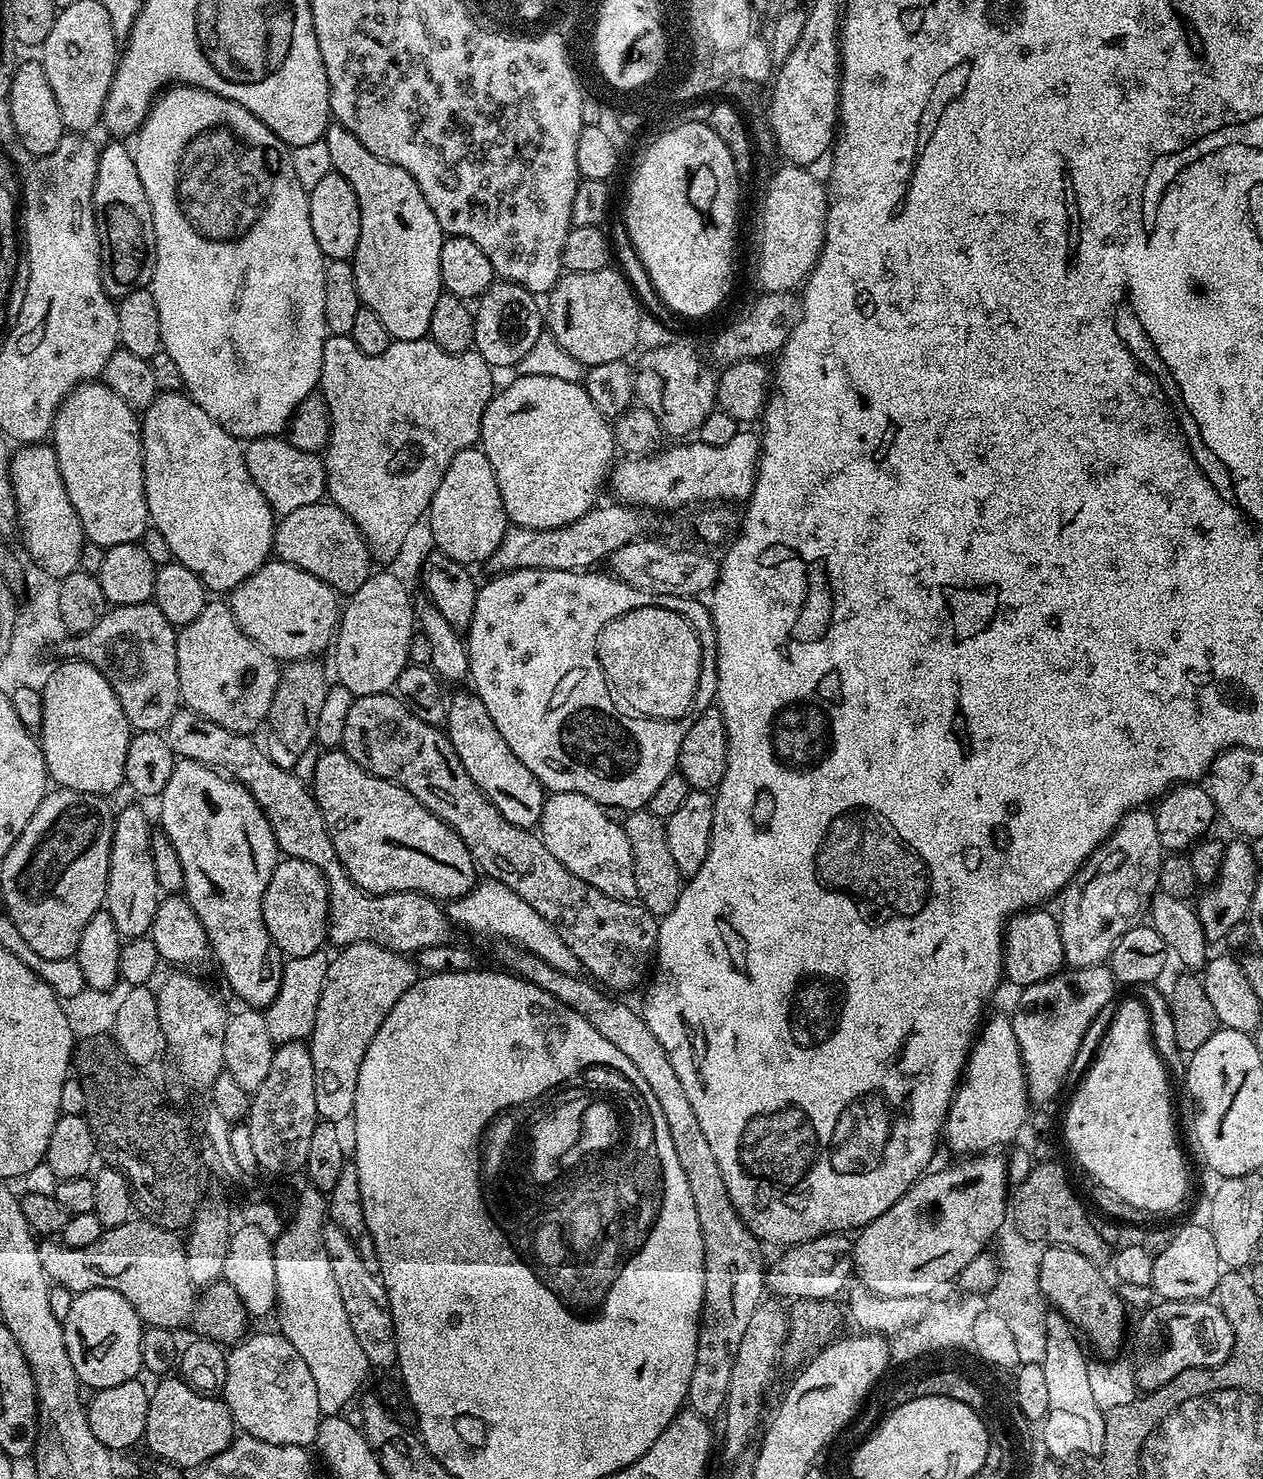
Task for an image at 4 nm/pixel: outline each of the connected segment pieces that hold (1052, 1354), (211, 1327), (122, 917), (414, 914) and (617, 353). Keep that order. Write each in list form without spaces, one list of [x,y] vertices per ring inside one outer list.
[[[1050,1310],[1046,1318],[1046,1354],[1043,1356],[1043,1374],[1045,1375],[1046,1387],[1049,1390],[1049,1405],[1047,1407],[1047,1414],[1042,1422],[1042,1443],[1043,1449],[1045,1448],[1056,1458],[1068,1458],[1070,1456],[1076,1456],[1078,1454],[1096,1454],[1099,1455],[1104,1448],[1105,1444],[1105,1422],[1104,1422],[1104,1412],[1100,1409],[1098,1404],[1094,1399],[1094,1394],[1091,1393],[1090,1376],[1089,1376],[1089,1359],[1085,1358],[1084,1352],[1076,1338],[1077,1333],[1073,1328],[1072,1324],[1069,1322],[1065,1316],[1059,1312],[1059,1310]]]
[[[130,1218],[122,1226],[117,1228],[107,1229],[102,1235],[100,1235],[94,1243],[90,1246],[82,1246],[81,1248],[68,1248],[63,1242],[56,1238],[44,1238],[39,1241],[40,1245],[40,1257],[42,1258],[42,1266],[46,1270],[49,1281],[52,1284],[61,1284],[66,1286],[66,1290],[70,1290],[73,1294],[79,1294],[86,1290],[94,1290],[95,1288],[109,1288],[114,1290],[118,1294],[122,1294],[122,1298],[126,1298],[126,1302],[130,1302],[130,1306],[134,1306],[134,1310],[140,1315],[141,1321],[145,1325],[153,1328],[171,1328],[173,1330],[181,1330],[180,1328],[193,1328],[195,1335],[200,1338],[207,1338],[209,1340],[215,1340],[217,1344],[221,1346],[232,1346],[237,1342],[243,1340],[246,1336],[246,1330],[244,1330],[244,1323],[250,1320],[249,1312],[244,1308],[242,1298],[238,1298],[238,1294],[234,1290],[234,1286],[230,1286],[227,1282],[217,1282],[209,1286],[209,1288],[203,1289],[198,1294],[198,1290],[190,1282],[190,1278],[186,1274],[186,1254],[184,1253],[185,1241],[180,1240],[175,1236],[175,1231],[167,1228],[160,1228],[151,1220],[143,1218]]]
[[[139,806],[121,808],[112,821],[112,845],[108,867],[108,894],[106,911],[114,918],[114,926],[125,941],[147,937],[158,911],[162,893],[154,874],[152,853],[153,825],[148,825],[148,816]]]
[[[187,706],[177,708],[170,718],[170,722],[163,730],[166,746],[170,746],[173,756],[181,760],[193,760],[199,764],[207,764],[209,768],[217,769],[227,774],[231,779],[238,781],[258,802],[258,806],[266,814],[276,839],[276,847],[285,857],[294,860],[305,860],[318,866],[320,873],[328,879],[328,940],[336,946],[349,944],[377,944],[395,952],[417,954],[426,947],[449,943],[448,928],[450,921],[447,911],[431,896],[423,892],[388,892],[384,896],[376,896],[373,892],[363,892],[348,876],[347,870],[342,866],[338,854],[334,850],[334,842],[328,833],[326,822],[322,818],[322,810],[318,806],[312,789],[295,776],[292,770],[275,764],[258,745],[252,741],[248,734],[231,732],[218,722],[210,722],[210,718],[199,716]]]
[[[609,266],[597,272],[564,272],[560,281],[547,293],[546,332],[556,339],[558,346],[570,354],[579,364],[591,366],[600,363],[614,362],[628,358],[632,351],[637,351],[638,322],[642,315],[642,305],[636,299],[623,272]]]

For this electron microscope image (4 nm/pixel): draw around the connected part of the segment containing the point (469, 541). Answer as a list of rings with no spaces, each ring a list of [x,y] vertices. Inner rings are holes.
[[[463,448],[446,466],[438,490],[434,490],[432,505],[426,513],[426,524],[432,531],[435,551],[449,556],[454,562],[465,566],[481,564],[492,557],[494,550],[507,534],[510,521],[502,506],[502,494],[494,478],[494,470],[486,458],[483,448]]]

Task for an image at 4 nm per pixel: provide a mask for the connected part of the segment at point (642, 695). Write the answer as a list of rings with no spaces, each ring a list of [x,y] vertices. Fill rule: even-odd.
[[[651,604],[612,619],[599,632],[596,657],[613,693],[635,715],[677,720],[693,709],[700,683],[701,642],[677,612]]]

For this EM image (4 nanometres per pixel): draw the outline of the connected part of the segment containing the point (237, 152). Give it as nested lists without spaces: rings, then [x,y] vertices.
[[[189,84],[169,87],[153,103],[148,109],[148,117],[135,133],[135,140],[134,155],[138,178],[142,178],[142,190],[146,190],[154,222],[156,265],[150,291],[154,306],[158,306],[161,349],[170,354],[170,358],[174,358],[178,365],[178,374],[182,374],[184,383],[183,391],[231,436],[241,442],[257,440],[263,436],[280,436],[287,429],[299,404],[320,387],[322,350],[330,335],[326,326],[326,257],[322,254],[318,241],[314,239],[314,230],[310,226],[308,193],[304,191],[298,178],[294,178],[292,153],[288,145],[280,141],[278,134],[274,134],[270,126],[254,118],[254,114],[250,114],[246,106],[238,106],[238,102],[222,98],[205,88],[191,88]]]

